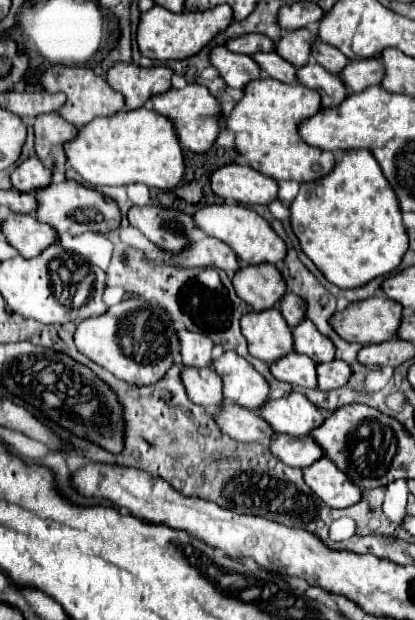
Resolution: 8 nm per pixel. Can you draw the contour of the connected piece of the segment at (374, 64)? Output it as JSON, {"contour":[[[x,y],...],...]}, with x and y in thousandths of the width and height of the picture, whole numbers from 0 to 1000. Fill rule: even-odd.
{"contour":[[[904,94],[846,97],[822,113],[822,129],[846,148],[860,148],[860,145],[880,145],[880,139],[913,135],[918,132],[918,119],[923,119],[923,106]]]}

